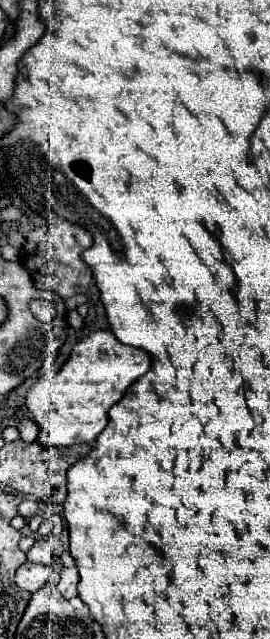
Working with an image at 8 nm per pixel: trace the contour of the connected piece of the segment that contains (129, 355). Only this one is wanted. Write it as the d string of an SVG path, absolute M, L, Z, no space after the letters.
M109 330L91 332L81 340L69 360L49 382L41 378L25 396L25 406L39 424L39 442L43 446L91 444L107 426L107 412L117 404L125 390L151 366L149 354L141 348L121 344Z

